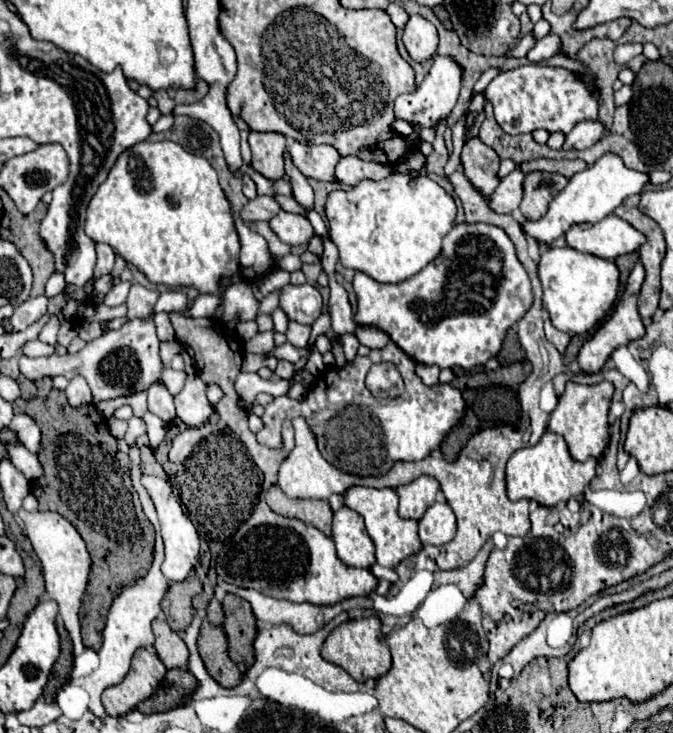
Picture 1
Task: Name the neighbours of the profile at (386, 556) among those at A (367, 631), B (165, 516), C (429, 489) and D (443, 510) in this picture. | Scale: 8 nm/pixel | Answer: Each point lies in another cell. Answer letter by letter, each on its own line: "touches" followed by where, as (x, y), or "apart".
A: apart
B: apart
C: touches (397, 508)
D: touches (418, 534)

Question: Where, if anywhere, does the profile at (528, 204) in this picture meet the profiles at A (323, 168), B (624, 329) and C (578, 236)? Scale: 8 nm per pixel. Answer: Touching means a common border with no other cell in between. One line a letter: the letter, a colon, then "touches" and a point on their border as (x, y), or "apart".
A: apart
B: apart
C: apart

